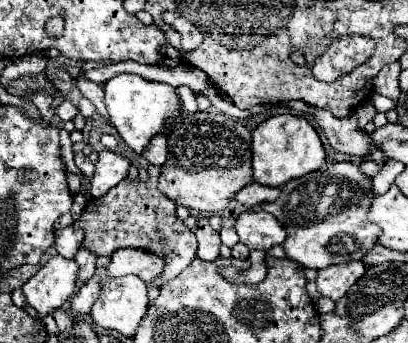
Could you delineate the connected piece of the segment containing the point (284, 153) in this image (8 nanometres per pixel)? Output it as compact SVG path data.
M277 114L277 116L267 118L265 122L261 122L253 130L253 178L255 178L255 182L259 182L263 186L283 186L291 178L301 178L301 176L309 174L309 172L319 170L323 164L325 164L325 150L323 150L323 144L319 140L319 134L301 116Z

